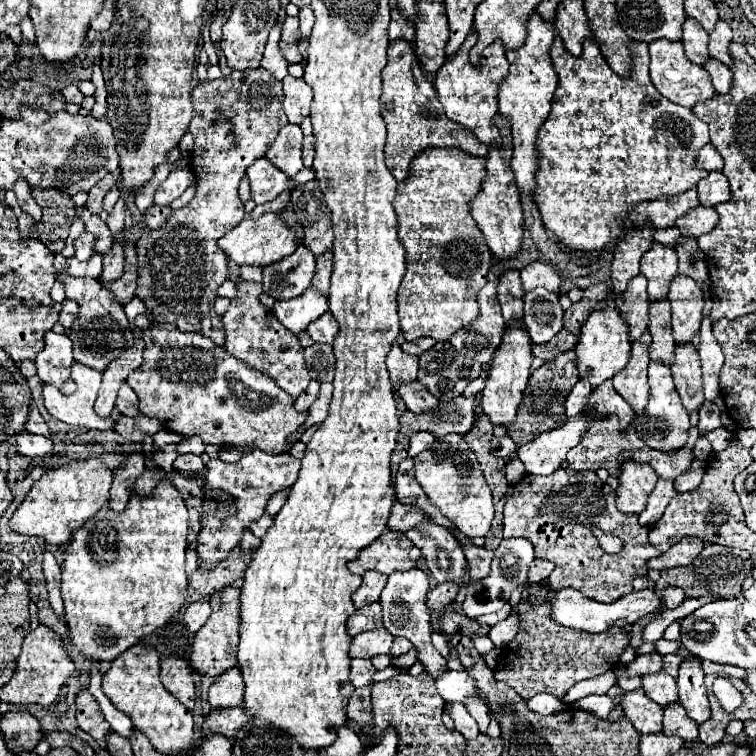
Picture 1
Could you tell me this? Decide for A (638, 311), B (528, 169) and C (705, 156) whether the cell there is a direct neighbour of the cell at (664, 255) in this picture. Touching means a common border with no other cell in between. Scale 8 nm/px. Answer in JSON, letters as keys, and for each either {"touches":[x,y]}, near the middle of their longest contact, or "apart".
{"A":{"touches":[646,286]},"B":"apart","C":"apart"}

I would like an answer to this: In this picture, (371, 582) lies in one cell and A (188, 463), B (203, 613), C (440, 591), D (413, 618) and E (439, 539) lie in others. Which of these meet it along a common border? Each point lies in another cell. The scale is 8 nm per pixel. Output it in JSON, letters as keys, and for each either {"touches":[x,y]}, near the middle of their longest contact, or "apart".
{"A":"apart","B":"apart","C":"apart","D":{"touches":[383,588]},"E":"apart"}

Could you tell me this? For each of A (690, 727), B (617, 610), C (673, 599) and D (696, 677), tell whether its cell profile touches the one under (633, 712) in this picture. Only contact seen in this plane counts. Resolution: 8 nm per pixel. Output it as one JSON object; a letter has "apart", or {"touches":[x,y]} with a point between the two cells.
{"A":{"touches":[662,720]},"B":"apart","C":"apart","D":"apart"}

